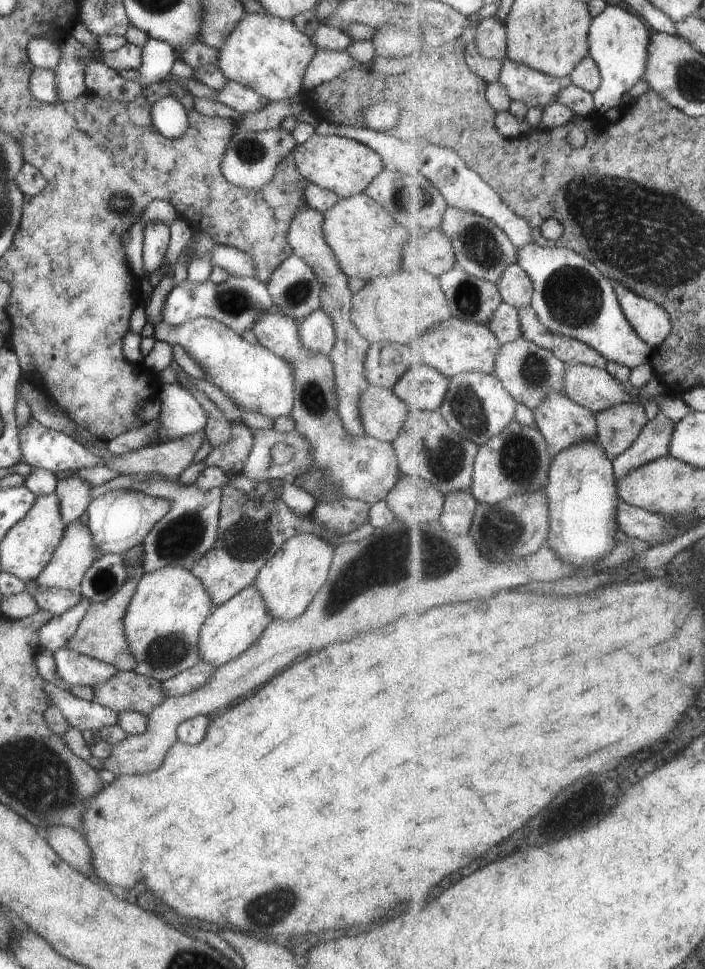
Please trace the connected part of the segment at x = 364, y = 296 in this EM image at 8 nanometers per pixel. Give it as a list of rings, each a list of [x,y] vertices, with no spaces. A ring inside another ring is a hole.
[[[423,270],[397,271],[387,276],[377,276],[358,292],[352,293],[350,300],[350,321],[355,330],[370,343],[385,341],[406,345],[415,336],[421,338],[433,324],[447,321],[451,316],[439,278]]]

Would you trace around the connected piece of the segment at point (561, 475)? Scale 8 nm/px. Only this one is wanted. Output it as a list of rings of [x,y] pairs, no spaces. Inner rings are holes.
[[[578,442],[552,458],[549,484],[545,490],[552,518],[547,540],[549,546],[567,564],[575,565],[578,570],[583,570],[583,566],[598,566],[598,562],[612,553],[618,544],[615,532],[620,528],[616,519],[620,498],[614,461],[597,442]]]

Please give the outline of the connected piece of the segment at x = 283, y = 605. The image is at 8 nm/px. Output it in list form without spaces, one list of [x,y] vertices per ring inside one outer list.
[[[314,534],[289,537],[257,572],[253,584],[264,600],[270,618],[291,620],[303,613],[317,589],[325,582],[334,546]]]

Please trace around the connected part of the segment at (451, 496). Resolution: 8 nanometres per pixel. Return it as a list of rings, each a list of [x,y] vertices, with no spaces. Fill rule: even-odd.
[[[471,491],[459,492],[459,494],[449,493],[444,497],[444,511],[439,520],[440,523],[452,535],[466,535],[472,528],[478,500]]]

